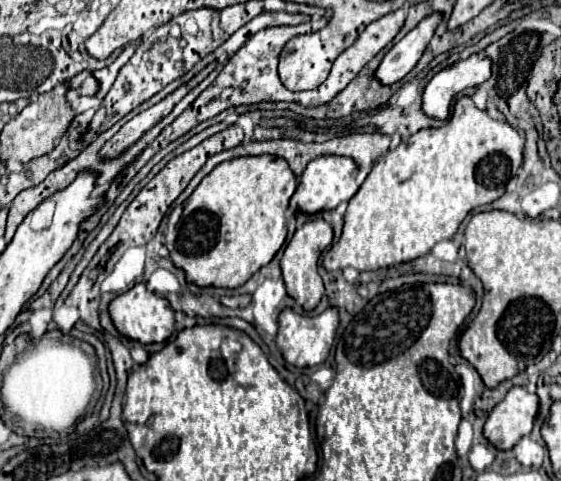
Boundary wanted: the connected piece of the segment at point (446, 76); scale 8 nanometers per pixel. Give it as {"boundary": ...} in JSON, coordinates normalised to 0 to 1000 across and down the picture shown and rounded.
{"boundary":[[[838,114],[827,127],[813,127],[809,135],[781,148],[752,193],[752,231],[774,247],[795,247],[802,235],[802,218],[809,198],[827,189],[831,181],[848,181],[873,160],[877,127],[870,119]]]}

